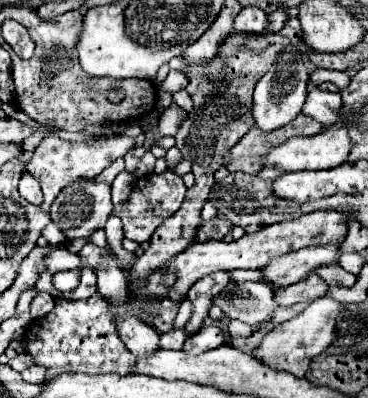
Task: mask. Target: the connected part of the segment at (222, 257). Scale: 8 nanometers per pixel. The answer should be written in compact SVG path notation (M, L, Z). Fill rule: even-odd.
M314 211L308 215L302 215L300 219L292 221L282 221L276 225L264 227L264 231L256 231L252 235L244 235L238 241L226 243L226 241L192 241L188 249L182 253L174 255L168 261L168 273L176 277L174 285L168 291L168 299L172 303L182 303L186 299L188 289L204 275L210 275L214 271L232 271L232 269L260 269L268 265L272 259L280 255L288 255L292 251L298 251L302 247L312 247L312 245L324 245L324 243L342 243L348 233L348 217L342 217L336 211Z

